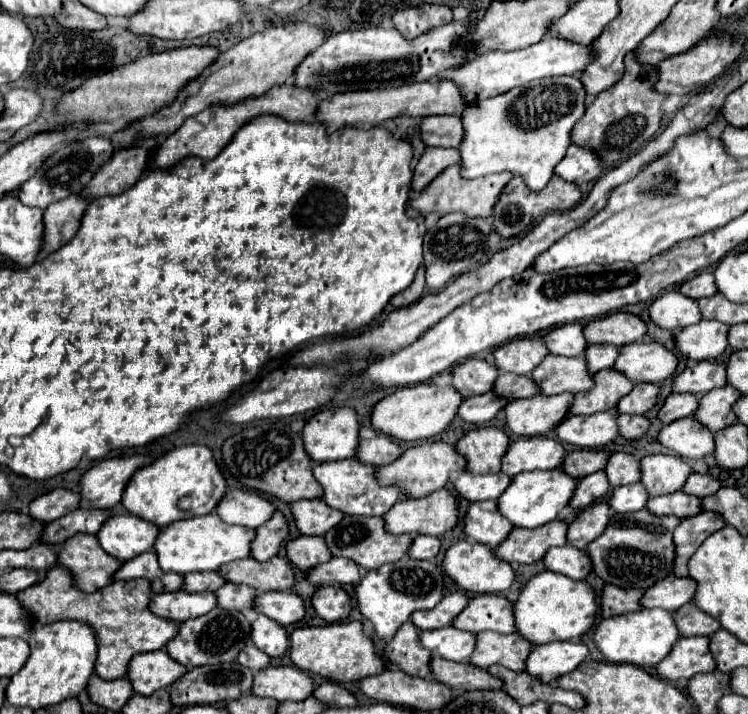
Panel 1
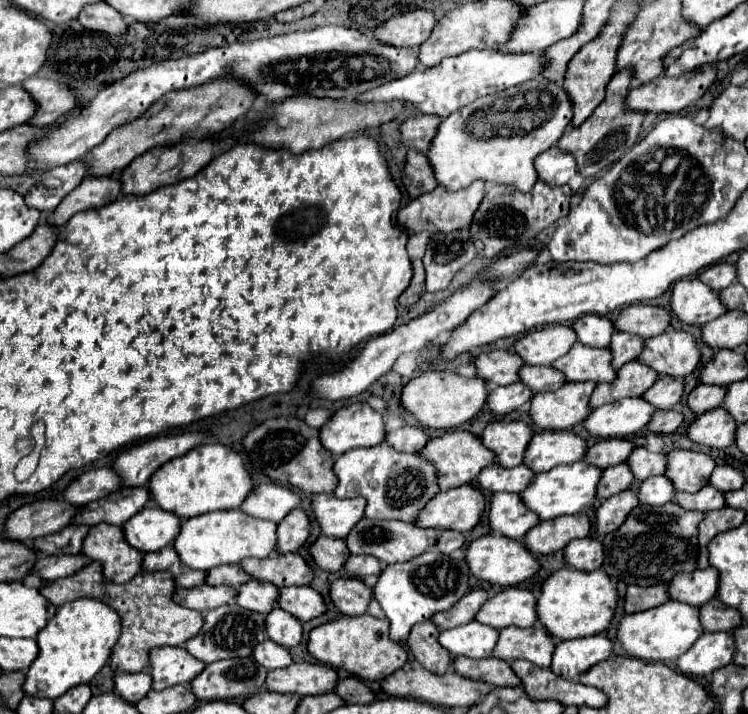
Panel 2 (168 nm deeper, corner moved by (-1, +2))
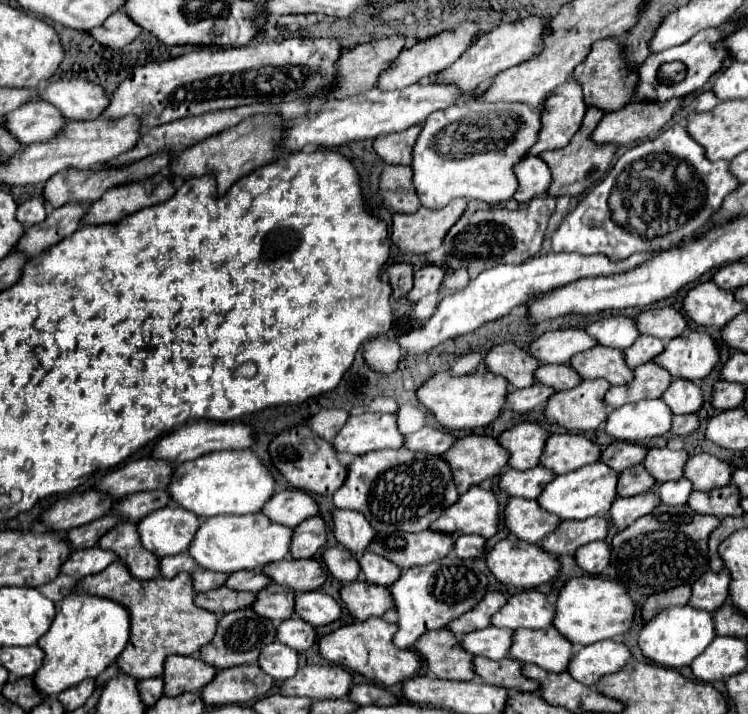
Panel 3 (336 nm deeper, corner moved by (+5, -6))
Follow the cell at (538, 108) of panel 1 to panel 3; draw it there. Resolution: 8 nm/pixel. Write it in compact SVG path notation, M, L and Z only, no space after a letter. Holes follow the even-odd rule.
M474 101L462 107L436 111L414 147L414 187L424 207L442 209L452 199L480 199L504 203L518 189L514 165L538 141L540 113L526 103L486 103Z

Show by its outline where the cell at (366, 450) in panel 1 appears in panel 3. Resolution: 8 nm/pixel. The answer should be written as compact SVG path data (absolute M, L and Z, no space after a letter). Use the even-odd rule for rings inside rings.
M422 427L418 433L404 437L404 447L410 451L422 451L430 455L442 455L452 447L454 437L440 427Z

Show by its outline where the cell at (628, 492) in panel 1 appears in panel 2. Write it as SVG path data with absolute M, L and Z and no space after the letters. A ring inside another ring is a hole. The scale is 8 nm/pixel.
M666 475L646 479L638 487L638 499L642 505L664 505L670 503L676 495L676 489L672 487L672 481Z

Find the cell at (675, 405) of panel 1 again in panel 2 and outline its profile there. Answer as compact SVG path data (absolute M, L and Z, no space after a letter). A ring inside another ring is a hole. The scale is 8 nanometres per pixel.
M700 383L692 393L690 393L690 409L694 413L704 413L704 411L710 411L710 409L716 409L724 403L724 397L726 397L726 387L720 387L720 385L706 385L706 383Z

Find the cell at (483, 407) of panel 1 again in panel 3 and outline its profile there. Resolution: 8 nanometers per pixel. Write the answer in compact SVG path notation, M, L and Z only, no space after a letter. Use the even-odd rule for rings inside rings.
M534 383L532 387L526 389L514 389L506 395L506 401L510 403L512 411L516 413L528 413L538 409L540 405L546 403L546 399L552 395L554 391L550 391L550 387L542 387L538 383Z

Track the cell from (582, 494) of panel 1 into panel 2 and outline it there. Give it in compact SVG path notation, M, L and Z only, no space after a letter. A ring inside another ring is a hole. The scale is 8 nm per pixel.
M620 463L616 467L610 467L604 471L602 475L604 479L600 479L600 487L598 487L598 499L608 499L610 495L616 495L620 491L626 491L632 487L634 483L634 475L628 467L628 463Z

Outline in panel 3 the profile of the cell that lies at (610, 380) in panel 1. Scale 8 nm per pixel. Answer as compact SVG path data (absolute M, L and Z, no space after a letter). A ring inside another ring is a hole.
M644 363L634 369L634 379L626 385L628 403L636 403L642 399L658 399L662 391L670 385L670 375L656 363Z

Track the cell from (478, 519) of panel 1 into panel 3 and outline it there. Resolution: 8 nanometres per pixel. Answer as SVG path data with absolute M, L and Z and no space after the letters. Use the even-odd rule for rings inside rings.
M510 499L504 509L506 529L516 539L526 543L542 541L548 533L558 527L558 523L560 519L554 519L554 515L546 515L546 511L542 511L536 501Z

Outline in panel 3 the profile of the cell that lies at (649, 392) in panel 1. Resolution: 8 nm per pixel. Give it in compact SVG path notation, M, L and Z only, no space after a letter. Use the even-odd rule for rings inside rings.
M674 379L660 399L672 409L674 415L686 415L686 413L696 413L700 409L702 391L698 383Z

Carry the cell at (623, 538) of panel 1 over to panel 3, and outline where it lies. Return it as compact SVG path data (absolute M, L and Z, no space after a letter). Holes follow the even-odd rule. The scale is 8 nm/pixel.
M660 505L660 517L656 509L612 537L610 567L618 583L638 597L648 597L676 585L692 585L694 579L706 571L708 535L718 523L712 515L690 511L688 505Z

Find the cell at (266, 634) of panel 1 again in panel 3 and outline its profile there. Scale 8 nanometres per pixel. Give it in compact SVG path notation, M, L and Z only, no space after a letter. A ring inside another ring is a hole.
M298 617L294 619L286 619L278 625L278 631L276 631L276 639L280 643L286 643L290 649L294 651L304 651L304 649L310 649L314 645L314 627Z

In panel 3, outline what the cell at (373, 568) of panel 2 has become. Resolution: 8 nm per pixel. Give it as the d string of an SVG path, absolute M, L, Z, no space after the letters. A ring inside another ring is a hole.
M364 553L358 559L358 563L360 563L366 583L390 587L390 583L394 583L394 579L398 579L398 575L400 575L400 569L394 567L394 563L390 563L388 559L382 559L380 555L374 555L374 553Z

